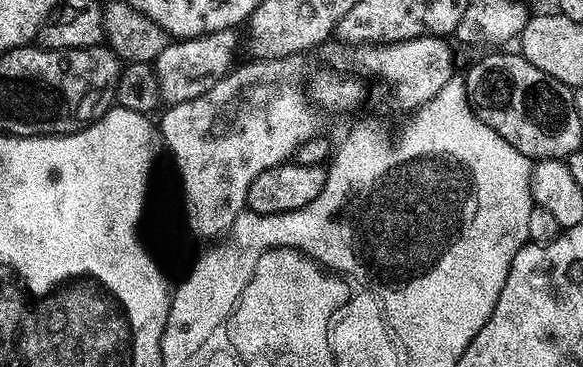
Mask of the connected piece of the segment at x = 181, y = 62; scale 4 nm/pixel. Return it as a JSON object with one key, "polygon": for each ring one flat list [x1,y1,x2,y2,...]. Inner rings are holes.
{"polygon":[[237,29,221,30,195,38,171,41,164,52,160,52,158,61,153,63,163,99,170,104,187,102,203,94,205,90,210,90,229,74,236,65,234,57,238,54,238,33]]}

